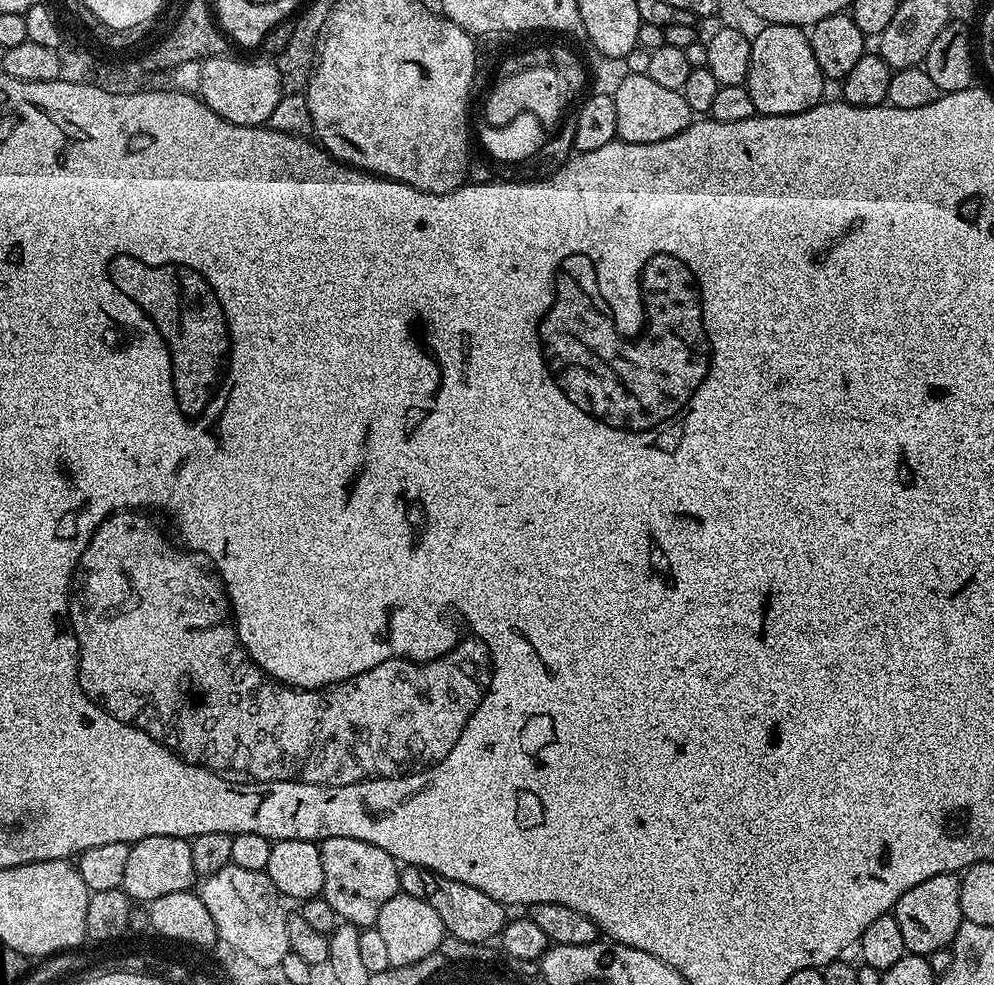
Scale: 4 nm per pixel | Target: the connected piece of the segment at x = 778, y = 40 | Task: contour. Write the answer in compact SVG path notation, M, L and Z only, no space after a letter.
M769 24L751 37L750 70L746 87L761 116L789 116L810 110L825 99L826 77L810 50L808 32L795 24Z

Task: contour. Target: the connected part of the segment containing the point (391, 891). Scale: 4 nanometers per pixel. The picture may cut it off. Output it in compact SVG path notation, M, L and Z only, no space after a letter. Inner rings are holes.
M330 838L319 841L322 854L322 898L334 906L341 921L363 930L375 925L378 914L400 891L401 865L386 850L358 838Z

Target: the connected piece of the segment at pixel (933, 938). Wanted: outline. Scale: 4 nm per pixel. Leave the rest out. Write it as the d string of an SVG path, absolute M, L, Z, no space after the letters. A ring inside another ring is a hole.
M947 872L918 882L918 886L898 898L894 915L902 930L902 942L911 955L928 957L934 950L949 947L952 939L960 935L960 926L965 921L960 901L960 876Z

